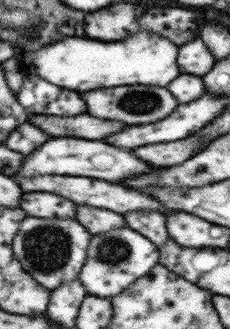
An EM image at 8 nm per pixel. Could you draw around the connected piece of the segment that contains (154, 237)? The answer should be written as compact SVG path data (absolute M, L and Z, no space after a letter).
M135 210L135 212L123 213L126 226L132 228L151 239L161 250L160 246L165 246L169 240L169 230L167 229L167 216L159 211Z

